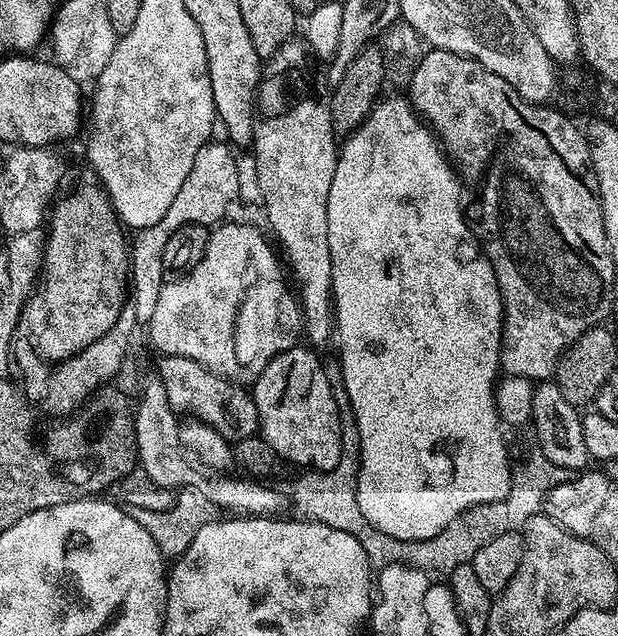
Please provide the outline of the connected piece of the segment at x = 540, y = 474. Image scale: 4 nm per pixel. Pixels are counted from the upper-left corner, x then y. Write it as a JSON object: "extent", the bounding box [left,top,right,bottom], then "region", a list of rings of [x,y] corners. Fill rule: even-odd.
{"extent":[289,360,567,575],"region":[[[337,360],[326,361],[324,368],[328,375],[328,383],[332,387],[332,399],[336,399],[336,407],[342,424],[342,458],[332,471],[320,473],[317,471],[299,472],[299,477],[290,485],[289,500],[299,509],[303,518],[319,521],[328,527],[336,527],[336,531],[348,531],[360,547],[368,555],[371,566],[375,570],[389,565],[407,565],[413,569],[424,569],[431,575],[449,575],[453,569],[473,562],[476,551],[488,543],[496,533],[517,533],[525,526],[526,520],[532,514],[543,508],[546,493],[556,487],[561,481],[567,480],[565,469],[558,469],[556,463],[548,463],[543,453],[534,451],[525,458],[530,469],[525,477],[511,484],[506,500],[497,501],[491,505],[477,505],[461,513],[440,535],[423,541],[401,541],[392,539],[392,535],[384,535],[364,515],[360,515],[360,503],[356,499],[358,490],[358,463],[360,450],[358,448],[358,425],[354,422],[354,412],[348,399],[348,391],[342,382],[342,367]]]}

